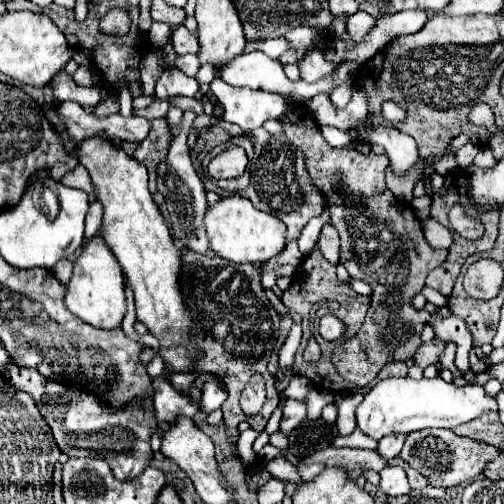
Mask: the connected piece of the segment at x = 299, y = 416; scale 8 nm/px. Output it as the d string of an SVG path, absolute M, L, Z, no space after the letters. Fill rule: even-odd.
M287 399L287 405L283 409L283 419L281 419L281 425L279 425L279 433L283 435L289 435L303 419L305 419L305 405L303 401L297 401L297 399Z

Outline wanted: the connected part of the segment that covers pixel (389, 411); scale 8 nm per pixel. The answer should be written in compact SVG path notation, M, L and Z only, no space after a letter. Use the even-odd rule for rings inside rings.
M389 377L379 381L363 399L357 409L357 427L373 439L395 433L411 433L427 427L445 427L455 429L461 423L467 423L487 411L497 411L497 401L487 397L479 385L457 387L453 383L435 379L411 379L411 377Z

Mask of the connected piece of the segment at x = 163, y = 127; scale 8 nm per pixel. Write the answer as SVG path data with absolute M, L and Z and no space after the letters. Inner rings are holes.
M157 119L157 121L153 121L149 137L137 145L133 159L137 159L143 165L157 165L167 155L169 141L171 141L169 125L161 119Z

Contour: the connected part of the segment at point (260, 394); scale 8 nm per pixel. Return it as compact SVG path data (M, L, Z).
M253 375L241 393L241 409L245 415L253 417L259 413L265 401L265 381L261 375Z

